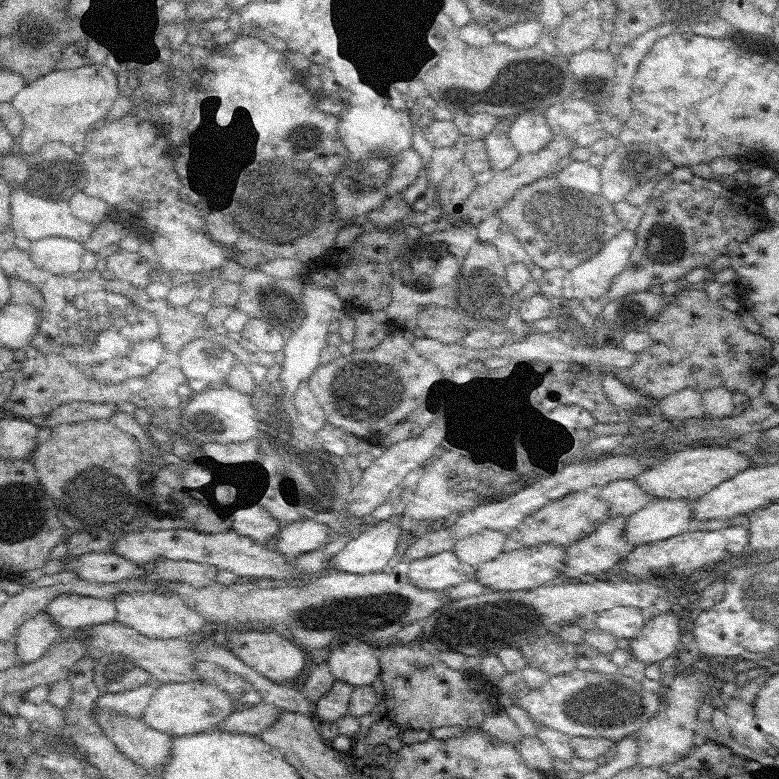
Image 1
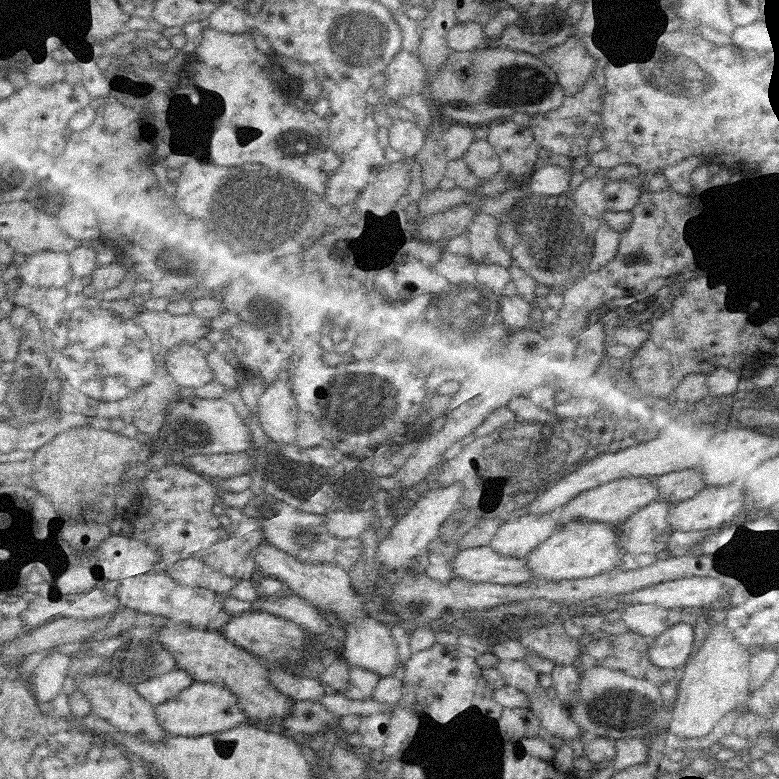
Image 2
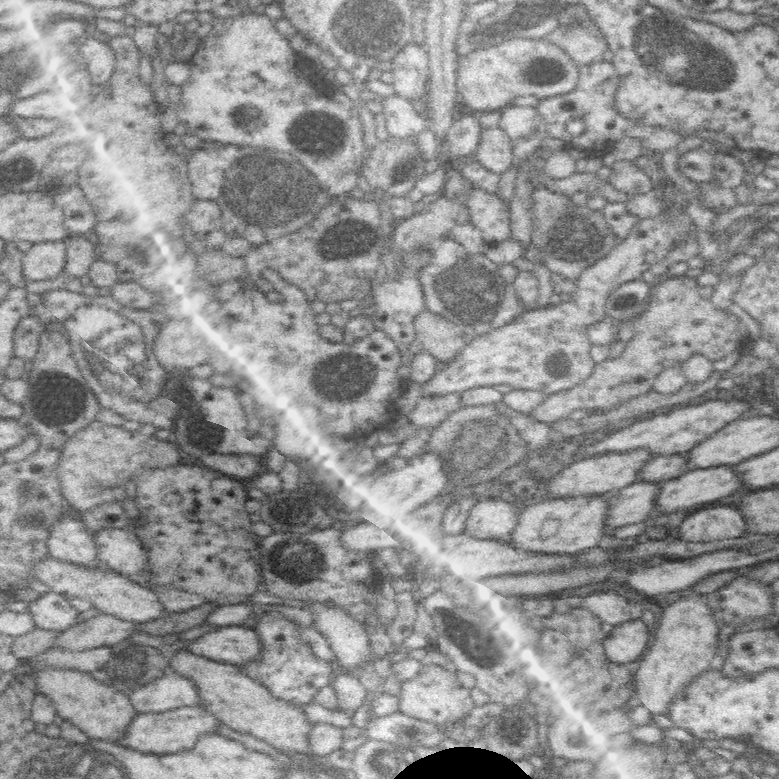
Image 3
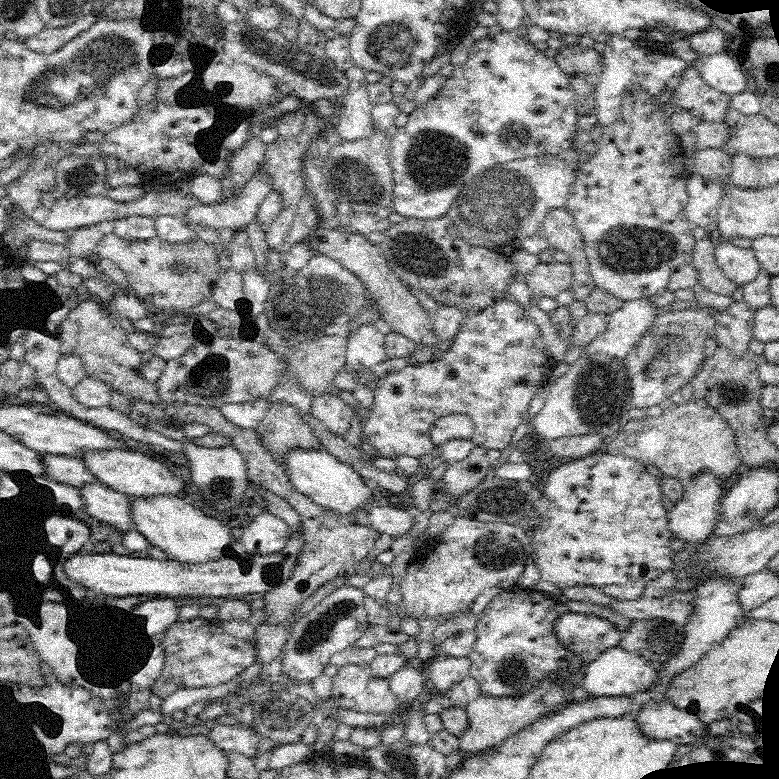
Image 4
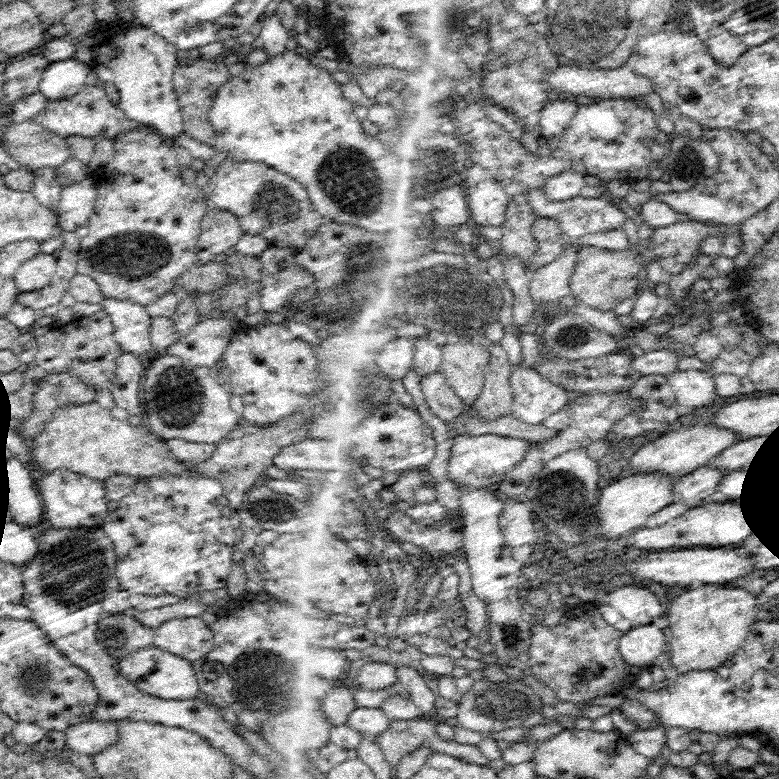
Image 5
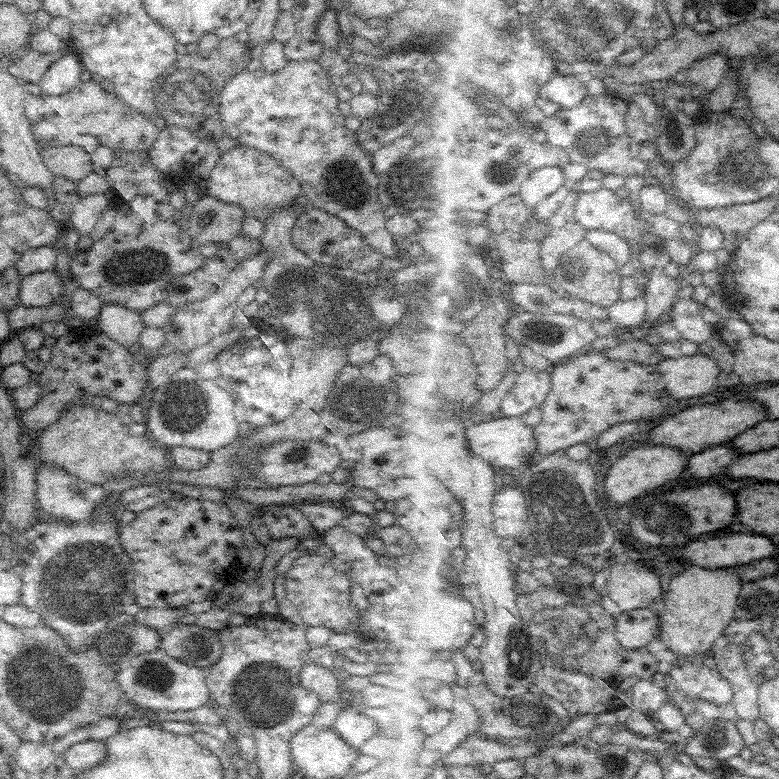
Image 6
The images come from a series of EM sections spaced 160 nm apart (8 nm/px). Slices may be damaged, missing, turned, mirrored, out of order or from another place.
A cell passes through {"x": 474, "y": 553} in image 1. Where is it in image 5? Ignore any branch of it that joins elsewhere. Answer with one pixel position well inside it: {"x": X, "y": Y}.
{"x": 517, "y": 521}

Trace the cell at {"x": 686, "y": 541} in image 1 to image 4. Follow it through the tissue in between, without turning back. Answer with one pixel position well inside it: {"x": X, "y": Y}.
{"x": 56, "y": 536}

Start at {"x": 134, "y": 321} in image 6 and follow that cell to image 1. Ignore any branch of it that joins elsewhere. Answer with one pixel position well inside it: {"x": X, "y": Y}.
{"x": 202, "y": 359}

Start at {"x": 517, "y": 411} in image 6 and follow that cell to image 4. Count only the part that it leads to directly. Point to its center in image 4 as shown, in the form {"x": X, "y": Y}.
{"x": 248, "y": 416}

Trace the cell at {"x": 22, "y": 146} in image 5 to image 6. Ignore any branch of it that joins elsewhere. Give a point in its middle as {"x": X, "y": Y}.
{"x": 71, "y": 164}

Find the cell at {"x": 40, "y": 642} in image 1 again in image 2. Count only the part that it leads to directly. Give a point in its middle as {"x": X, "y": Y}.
{"x": 49, "y": 679}

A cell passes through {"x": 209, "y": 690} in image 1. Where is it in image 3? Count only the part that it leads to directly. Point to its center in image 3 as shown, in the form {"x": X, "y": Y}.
{"x": 170, "y": 733}

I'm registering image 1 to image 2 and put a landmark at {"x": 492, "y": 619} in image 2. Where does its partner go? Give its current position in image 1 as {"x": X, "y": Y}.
{"x": 469, "y": 622}

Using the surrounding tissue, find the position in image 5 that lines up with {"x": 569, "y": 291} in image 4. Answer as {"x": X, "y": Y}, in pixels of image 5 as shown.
{"x": 208, "y": 298}

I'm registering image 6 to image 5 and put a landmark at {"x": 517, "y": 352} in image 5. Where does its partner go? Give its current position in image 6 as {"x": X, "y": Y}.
{"x": 508, "y": 340}

